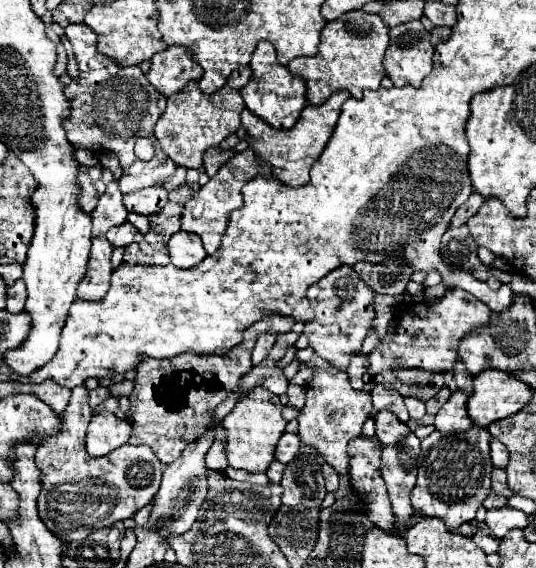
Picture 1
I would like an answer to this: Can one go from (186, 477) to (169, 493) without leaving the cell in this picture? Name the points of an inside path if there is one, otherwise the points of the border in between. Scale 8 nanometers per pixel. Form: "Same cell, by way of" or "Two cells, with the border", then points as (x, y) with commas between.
Same cell, by way of (174, 483)

